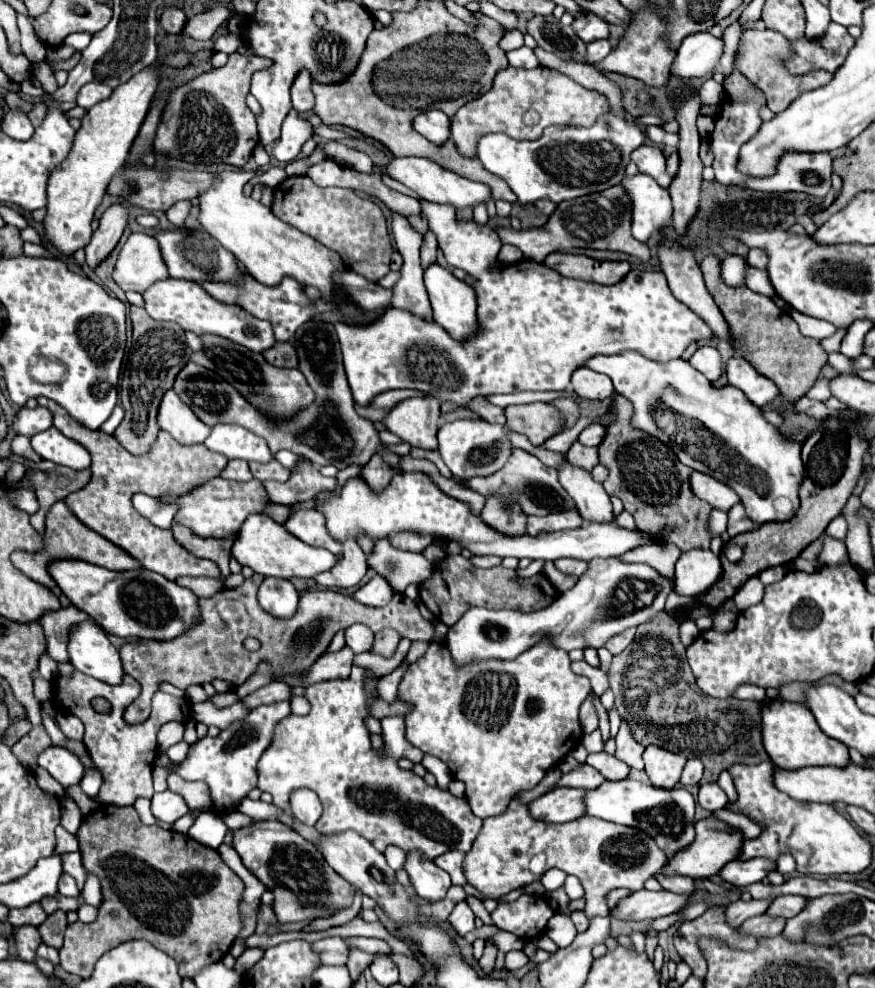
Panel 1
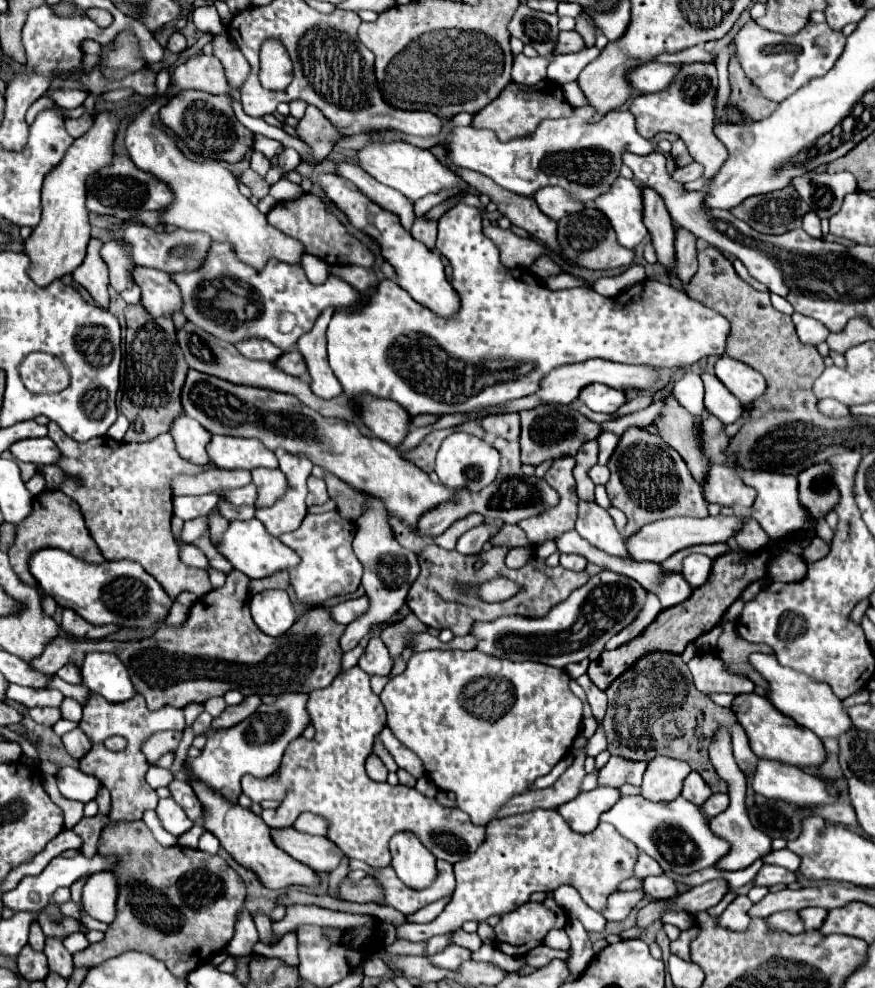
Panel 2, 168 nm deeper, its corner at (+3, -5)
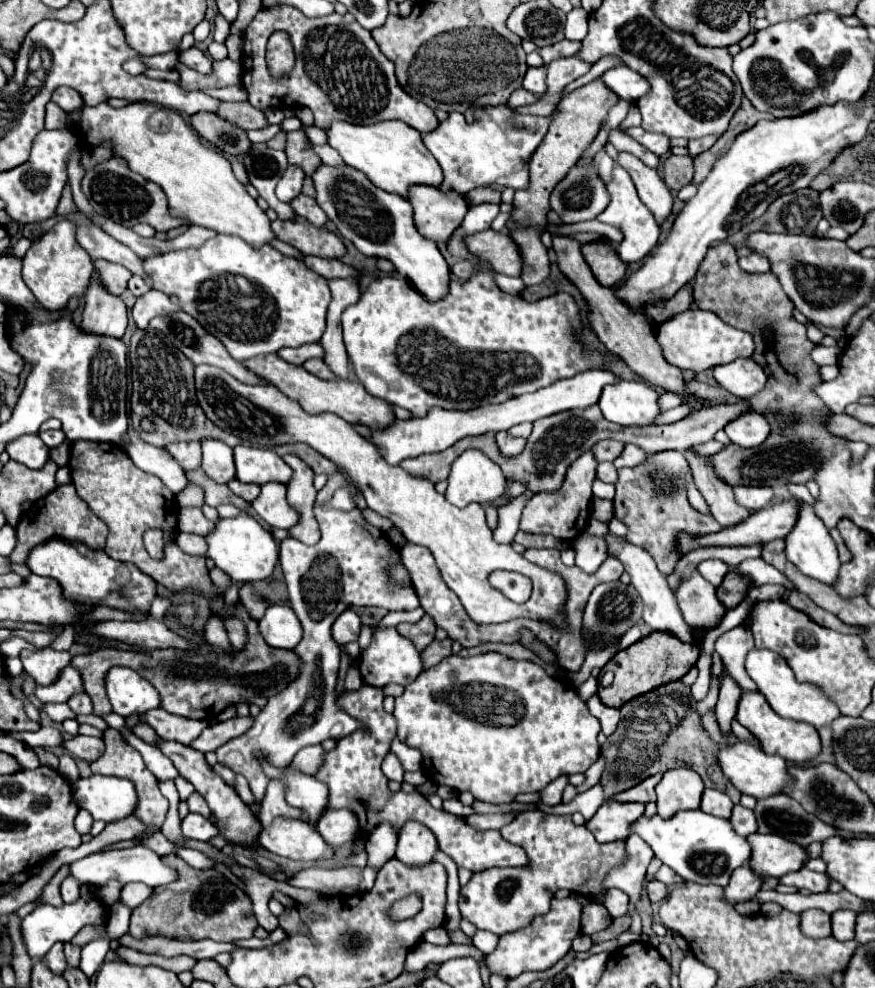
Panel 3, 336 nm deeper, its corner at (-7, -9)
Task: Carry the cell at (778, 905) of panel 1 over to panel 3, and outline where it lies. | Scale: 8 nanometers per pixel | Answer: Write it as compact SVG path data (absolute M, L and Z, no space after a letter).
M837 910L831 914L831 936L837 940L853 940L855 932L855 916L853 910Z

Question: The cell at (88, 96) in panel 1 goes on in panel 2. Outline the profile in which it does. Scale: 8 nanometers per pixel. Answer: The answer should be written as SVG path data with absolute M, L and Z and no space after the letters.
M69 86L55 88L55 92L53 92L53 102L59 108L77 108L85 102L85 98L87 98L87 92L77 90L77 88L69 88Z

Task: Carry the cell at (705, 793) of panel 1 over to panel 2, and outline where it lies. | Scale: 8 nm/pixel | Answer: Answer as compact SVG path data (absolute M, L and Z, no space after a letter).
M713 794L713 798L709 798L709 802L703 806L703 812L709 818L715 818L717 814L725 812L729 806L729 796L727 794Z

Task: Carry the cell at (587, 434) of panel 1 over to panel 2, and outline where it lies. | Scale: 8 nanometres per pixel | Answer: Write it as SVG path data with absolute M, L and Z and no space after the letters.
M613 432L601 434L601 438L599 438L599 448L601 448L601 452L599 452L599 464L607 464L609 462L609 458L615 452L619 440L621 440L621 436L617 436Z

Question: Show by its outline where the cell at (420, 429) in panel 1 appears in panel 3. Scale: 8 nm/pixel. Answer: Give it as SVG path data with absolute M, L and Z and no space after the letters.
M277 354L251 358L243 364L249 370L253 370L257 376L265 378L269 384L277 386L285 396L295 398L303 406L303 410L309 412L309 414L333 412L333 414L345 418L351 424L363 424L363 426L369 426L371 430L385 430L391 424L391 420L395 420L393 404L383 402L383 398L375 398L375 396L367 394L363 384L357 382L357 380L339 380L339 378L321 380L321 378L309 374L303 366L295 366L295 364L289 364L289 362L281 360Z

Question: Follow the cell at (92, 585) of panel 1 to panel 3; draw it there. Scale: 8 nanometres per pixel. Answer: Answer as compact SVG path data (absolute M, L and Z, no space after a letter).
M49 540L31 550L27 566L37 576L51 576L61 584L63 596L87 606L109 606L123 612L149 612L151 602L157 596L157 582L143 574L135 564L109 558L103 550L95 552L81 542Z

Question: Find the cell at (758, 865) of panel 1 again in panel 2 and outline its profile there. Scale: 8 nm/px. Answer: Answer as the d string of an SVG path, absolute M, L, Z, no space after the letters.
M763 864L763 868L759 870L759 874L755 878L755 884L757 886L773 886L773 884L779 884L779 882L791 884L795 880L797 880L797 874L789 872L787 868L773 866L773 864Z

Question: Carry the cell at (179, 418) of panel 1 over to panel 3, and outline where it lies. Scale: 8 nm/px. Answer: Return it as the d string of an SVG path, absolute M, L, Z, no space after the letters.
M203 438L203 472L215 480L217 484L227 484L235 478L235 464L233 464L233 448L225 442L215 438Z

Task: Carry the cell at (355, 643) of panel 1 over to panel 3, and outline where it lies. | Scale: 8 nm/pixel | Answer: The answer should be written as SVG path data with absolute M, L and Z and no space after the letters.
M395 628L379 630L373 636L371 646L367 650L363 650L361 664L359 664L361 678L369 686L387 686L391 682L407 686L409 682L413 682L419 676L421 670L423 670L423 666L421 666L421 654L415 650L415 646L407 638L399 636L399 632Z

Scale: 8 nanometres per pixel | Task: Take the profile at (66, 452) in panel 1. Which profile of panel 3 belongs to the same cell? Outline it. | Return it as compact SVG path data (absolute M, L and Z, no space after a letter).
M25 434L9 442L5 450L13 460L25 464L27 468L43 468L43 464L51 458L51 448L43 444L37 434Z

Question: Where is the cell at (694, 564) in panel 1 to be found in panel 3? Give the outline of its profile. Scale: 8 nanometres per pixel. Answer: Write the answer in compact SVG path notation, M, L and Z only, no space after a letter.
M703 560L697 566L697 570L707 582L711 582L713 586L719 586L723 576L729 572L729 566L725 562L721 562L721 560Z

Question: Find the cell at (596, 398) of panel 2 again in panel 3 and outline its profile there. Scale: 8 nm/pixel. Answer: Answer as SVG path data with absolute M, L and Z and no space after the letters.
M625 382L605 386L599 408L609 422L621 426L647 426L659 414L657 390L645 382Z

